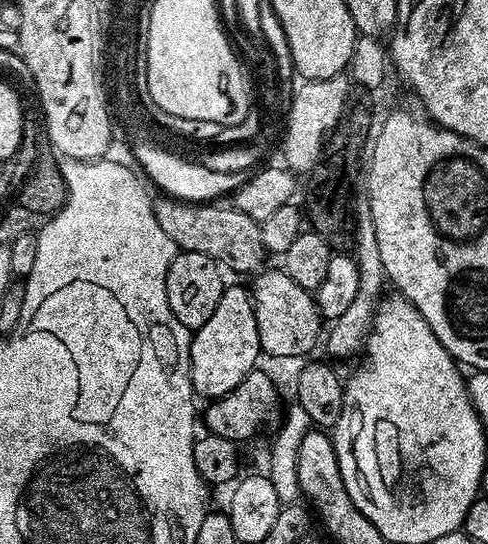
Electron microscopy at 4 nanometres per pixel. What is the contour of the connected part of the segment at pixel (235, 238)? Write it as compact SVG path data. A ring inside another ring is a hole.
M170 196L161 197L153 204L157 224L180 251L201 252L219 263L220 267L248 276L254 275L264 265L263 258L267 253L261 243L259 223L245 213L234 206L227 208L211 202L190 203Z

